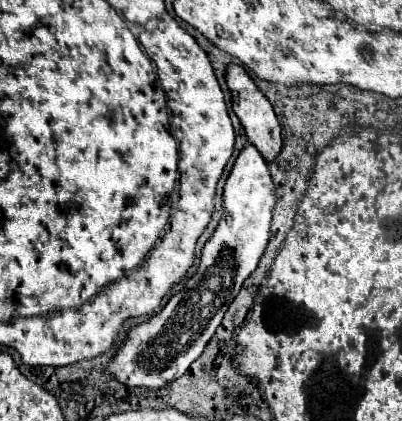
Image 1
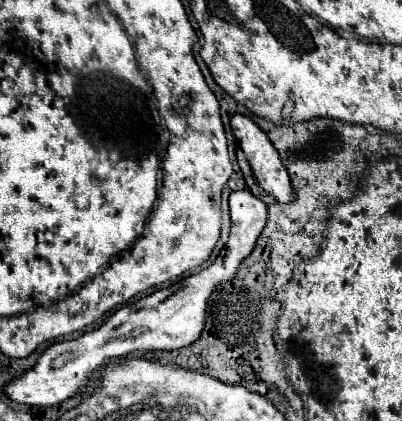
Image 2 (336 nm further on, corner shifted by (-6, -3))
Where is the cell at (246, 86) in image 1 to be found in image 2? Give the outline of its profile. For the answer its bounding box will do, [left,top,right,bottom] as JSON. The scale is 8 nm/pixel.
[232,114,294,206]

